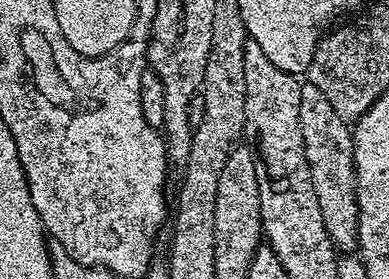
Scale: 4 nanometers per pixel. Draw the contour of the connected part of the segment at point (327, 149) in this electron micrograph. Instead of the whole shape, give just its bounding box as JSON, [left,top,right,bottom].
[298,82,360,250]

